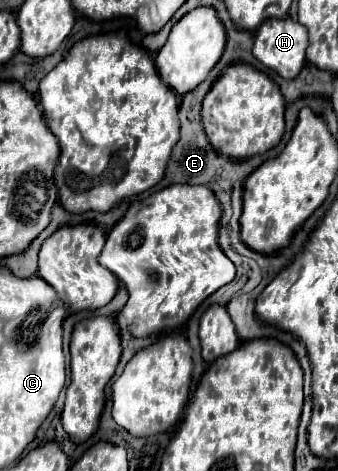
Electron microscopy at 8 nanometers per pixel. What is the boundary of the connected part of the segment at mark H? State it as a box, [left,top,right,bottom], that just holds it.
[253,18,307,80]

